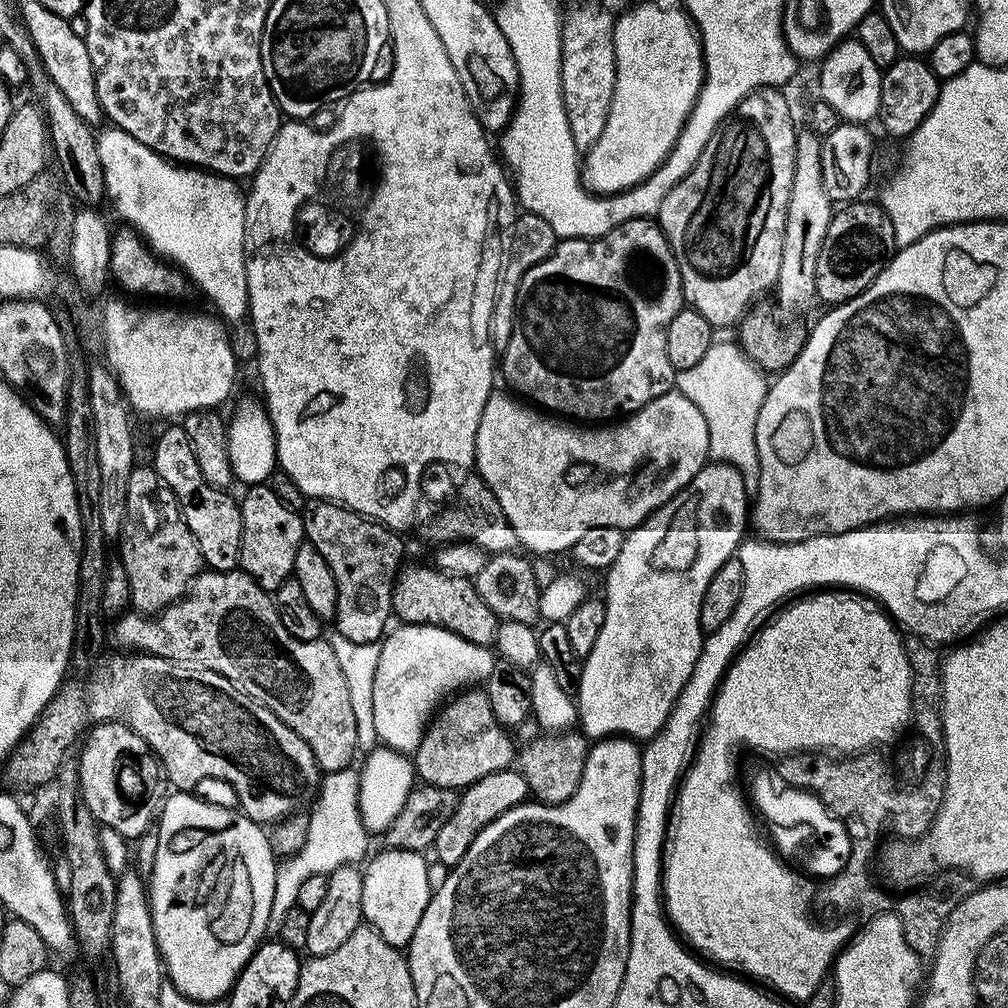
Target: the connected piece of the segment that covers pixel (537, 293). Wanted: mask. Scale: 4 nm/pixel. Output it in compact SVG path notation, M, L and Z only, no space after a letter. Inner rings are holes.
M645 218L622 222L622 226L614 226L614 230L610 230L604 236L578 240L561 239L555 250L545 260L538 262L538 266L526 270L526 274L520 279L520 285L516 291L516 318L512 321L510 342L502 353L504 376L509 384L507 387L513 393L523 397L525 401L536 406L543 406L549 413L559 414L561 417L571 418L576 422L592 422L588 420L608 422L616 418L612 416L628 416L631 412L643 413L645 406L654 402L654 398L673 391L675 384L672 383L678 380L678 374L670 366L670 358L666 358L666 330L674 314L678 314L678 310L685 307L685 304L678 262L674 258L671 246L668 245L664 231L655 219ZM524 332L532 332L536 340L524 340Z

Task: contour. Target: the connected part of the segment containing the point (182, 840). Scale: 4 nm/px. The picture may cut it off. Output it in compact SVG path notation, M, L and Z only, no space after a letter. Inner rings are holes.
M180 790L169 795L163 802L163 807L159 811L158 823L155 825L156 832L156 857L152 860L152 880L150 876L150 905L152 907L152 921L154 922L154 934L158 942L160 958L164 962L164 971L167 979L182 994L186 994L191 1000L211 1000L223 1001L228 993L232 991L238 974L246 966L252 953L260 947L265 939L268 930L268 919L270 918L270 902L274 902L274 882L278 877L278 860L273 855L274 844L268 841L268 836L263 827L255 824L249 816L235 807L223 808L220 804L211 804L208 800L199 800L192 796L191 791Z

